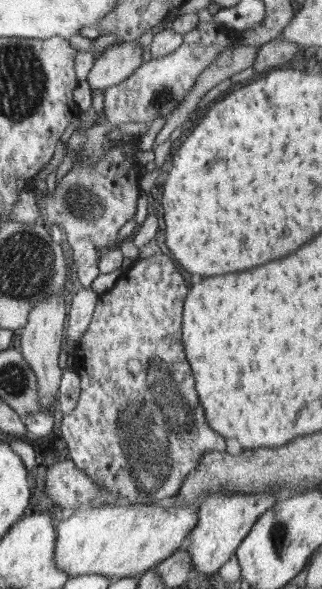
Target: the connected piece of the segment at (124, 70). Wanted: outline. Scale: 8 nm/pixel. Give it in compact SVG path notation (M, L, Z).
M140 40L134 42L119 41L96 56L87 81L91 89L112 87L122 83L135 69L143 65L144 48Z

